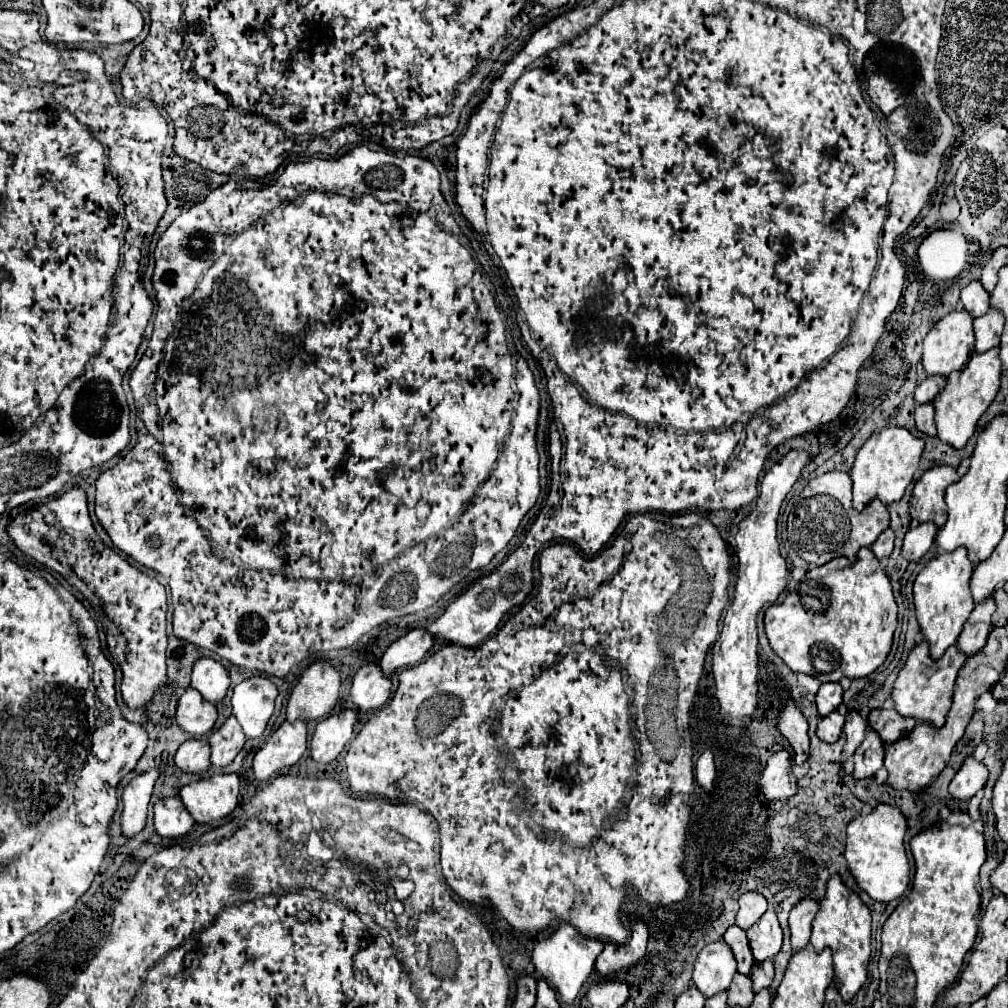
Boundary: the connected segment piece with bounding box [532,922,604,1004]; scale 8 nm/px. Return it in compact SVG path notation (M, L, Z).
M562 922L562 924L558 924L558 928L552 934L536 940L534 950L532 950L532 962L538 970L538 974L542 978L546 978L558 990L560 1000L564 1000L566 1004L572 1004L576 1000L582 984L588 980L602 948L604 948L602 940L588 938L588 936L580 934L574 926Z

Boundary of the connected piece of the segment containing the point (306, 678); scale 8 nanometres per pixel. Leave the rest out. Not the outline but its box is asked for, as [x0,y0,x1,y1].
[286,660,340,720]

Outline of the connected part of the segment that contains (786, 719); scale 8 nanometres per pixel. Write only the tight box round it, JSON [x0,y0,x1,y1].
[778,700,810,764]

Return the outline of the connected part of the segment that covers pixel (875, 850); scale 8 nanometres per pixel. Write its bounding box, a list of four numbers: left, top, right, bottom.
[844,804,910,902]

